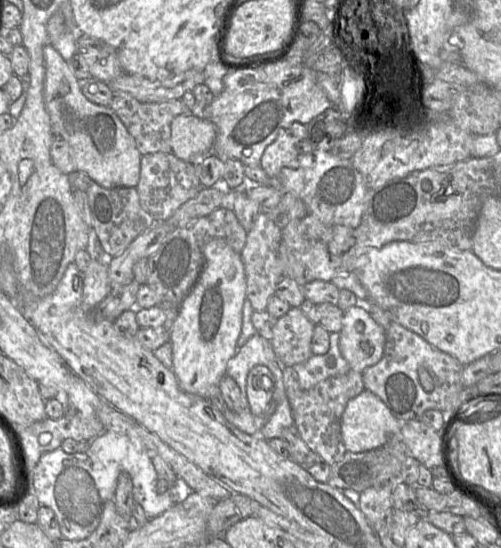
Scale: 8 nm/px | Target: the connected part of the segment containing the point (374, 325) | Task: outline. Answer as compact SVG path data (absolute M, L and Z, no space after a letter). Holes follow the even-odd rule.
M355 305L344 311L339 351L352 370L362 373L366 368L379 362L384 353L385 341L385 329L371 317L366 305ZM358 323L364 324L361 332L356 329Z

